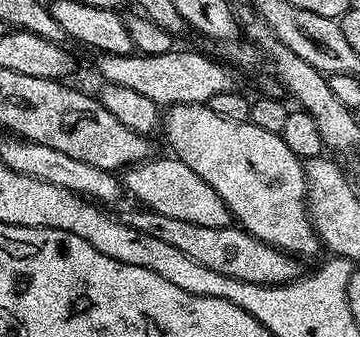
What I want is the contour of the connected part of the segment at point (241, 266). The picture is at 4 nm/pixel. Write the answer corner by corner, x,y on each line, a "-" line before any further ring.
137,208
122,214
122,220
139,234
154,236
179,248
190,260
198,260
205,268
213,272
222,272
222,276
234,276
234,280
250,280
250,284
266,284
267,286
280,286
284,282
294,282
301,277
299,257
287,254
273,246
267,246
239,225
231,224
220,228
204,228
201,225
190,224
189,221
171,219
170,216
160,215
158,212

